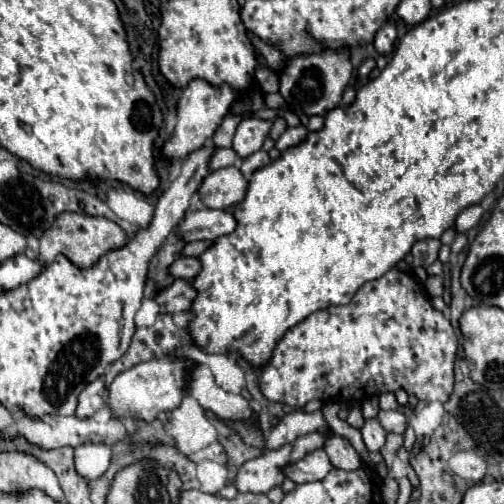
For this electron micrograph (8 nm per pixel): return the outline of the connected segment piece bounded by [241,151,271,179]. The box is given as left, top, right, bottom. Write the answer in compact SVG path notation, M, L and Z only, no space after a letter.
M257 151L257 153L253 153L253 155L249 155L249 157L243 159L241 173L249 179L257 169L261 169L261 167L265 167L269 163L271 163L271 157L267 155L267 151Z

